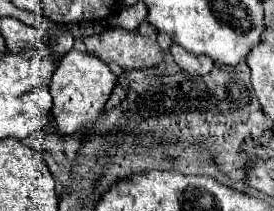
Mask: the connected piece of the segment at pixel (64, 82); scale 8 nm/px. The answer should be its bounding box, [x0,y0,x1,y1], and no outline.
[49,51,117,135]

